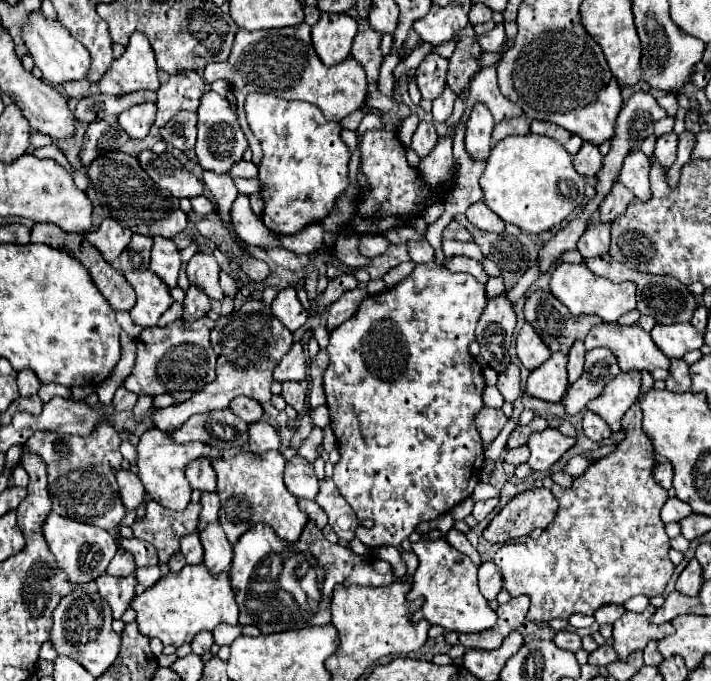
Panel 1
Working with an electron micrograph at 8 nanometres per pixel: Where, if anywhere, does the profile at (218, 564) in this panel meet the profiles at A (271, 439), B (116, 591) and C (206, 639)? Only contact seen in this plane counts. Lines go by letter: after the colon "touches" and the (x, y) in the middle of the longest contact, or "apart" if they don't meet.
A: apart
B: apart
C: apart

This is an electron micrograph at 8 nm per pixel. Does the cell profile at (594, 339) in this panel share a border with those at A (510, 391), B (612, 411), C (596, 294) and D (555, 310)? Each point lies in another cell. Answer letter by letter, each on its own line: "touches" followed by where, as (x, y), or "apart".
A: apart
B: touches (631, 370)
C: touches (609, 322)
D: touches (590, 330)

